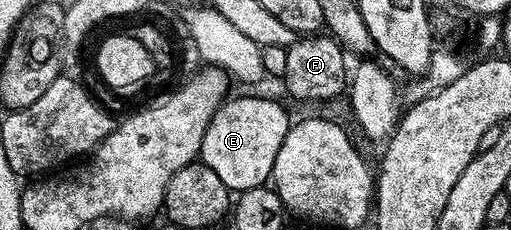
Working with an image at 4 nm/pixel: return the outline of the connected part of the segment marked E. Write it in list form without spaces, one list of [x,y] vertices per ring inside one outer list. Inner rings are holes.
[[[236,97],[225,100],[204,132],[199,160],[230,191],[259,189],[271,178],[274,159],[290,128],[288,113],[268,97]],[[233,100],[233,101],[232,101]]]

